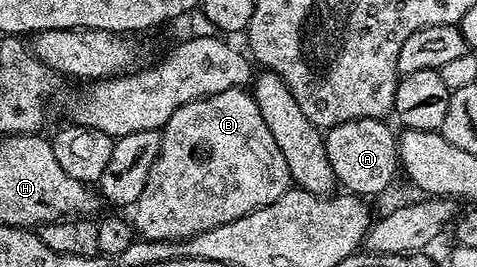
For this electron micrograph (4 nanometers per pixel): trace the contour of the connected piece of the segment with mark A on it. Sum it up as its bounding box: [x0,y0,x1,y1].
[325,118,399,198]

